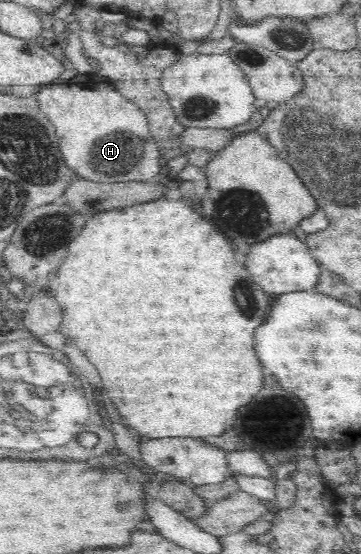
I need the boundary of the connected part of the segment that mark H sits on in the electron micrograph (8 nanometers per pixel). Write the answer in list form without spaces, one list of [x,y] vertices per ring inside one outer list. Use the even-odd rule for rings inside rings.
[[[109,82],[83,87],[56,83],[36,94],[42,112],[52,120],[62,158],[82,179],[116,178],[120,182],[145,182],[161,168],[162,152],[151,136],[142,109]]]

